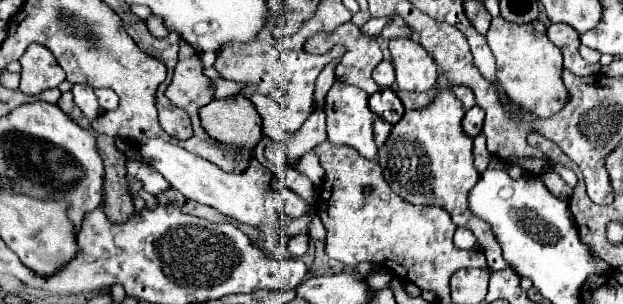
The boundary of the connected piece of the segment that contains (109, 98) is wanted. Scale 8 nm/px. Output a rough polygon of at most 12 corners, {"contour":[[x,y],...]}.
{"contour":[[95,89],[105,111],[119,107],[119,97],[111,89]]}

